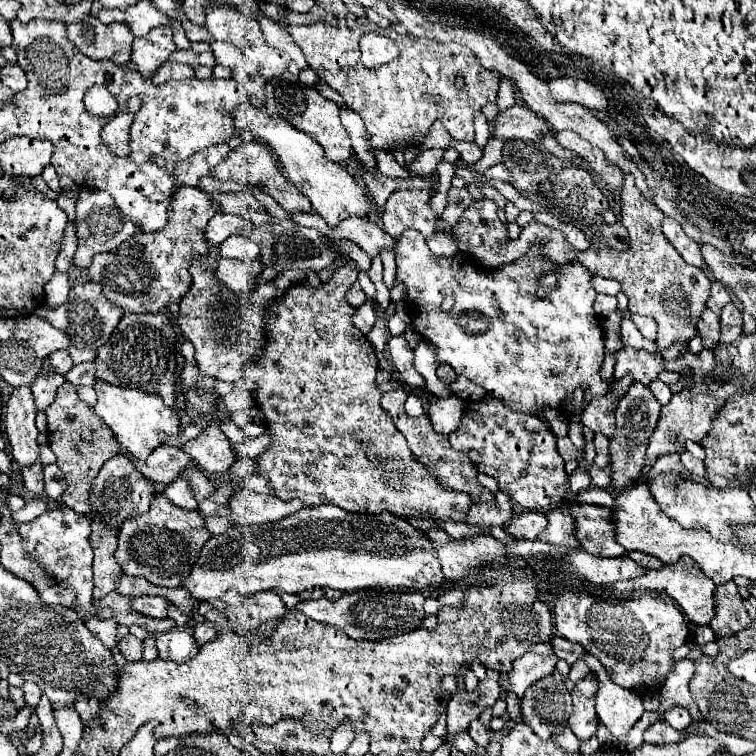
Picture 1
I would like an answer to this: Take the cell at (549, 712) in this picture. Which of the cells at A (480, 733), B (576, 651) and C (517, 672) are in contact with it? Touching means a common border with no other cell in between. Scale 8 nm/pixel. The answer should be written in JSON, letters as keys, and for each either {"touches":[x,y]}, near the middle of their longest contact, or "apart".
{"A":"apart","B":"apart","C":{"touches":[529,687]}}

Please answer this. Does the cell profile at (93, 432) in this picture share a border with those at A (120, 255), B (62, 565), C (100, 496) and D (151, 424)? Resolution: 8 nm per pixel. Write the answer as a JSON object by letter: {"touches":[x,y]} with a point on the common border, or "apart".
{"A":"apart","B":{"touches":[75,510]},"C":{"touches":[94,479]},"D":{"touches":[107,427]}}

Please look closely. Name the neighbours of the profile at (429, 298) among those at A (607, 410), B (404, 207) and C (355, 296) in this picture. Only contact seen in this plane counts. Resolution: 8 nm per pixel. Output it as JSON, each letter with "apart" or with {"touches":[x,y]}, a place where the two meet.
{"A":{"touches":[600,395]},"B":{"touches":[413,229]},"C":"apart"}

